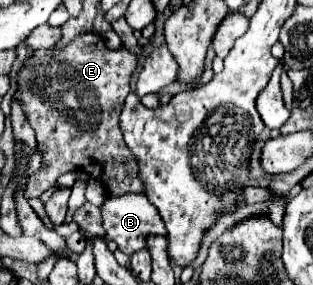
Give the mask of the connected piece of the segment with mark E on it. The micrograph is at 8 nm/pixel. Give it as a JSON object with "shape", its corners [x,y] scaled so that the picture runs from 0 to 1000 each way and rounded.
{"shape":[[[313,116],[249,123],[204,179],[134,172],[89,200],[58,263],[58,333],[77,354],[89,425],[115,460],[121,516],[141,537],[134,572],[147,579],[147,593],[128,593],[89,628],[77,670],[89,698],[128,691],[192,614],[236,586],[275,600],[275,565],[281,607],[326,635],[345,684],[371,691],[460,670],[441,628],[435,558],[383,460],[383,389],[415,326],[415,277],[435,235],[441,207],[422,186],[396,165],[371,179],[345,172]]]}

